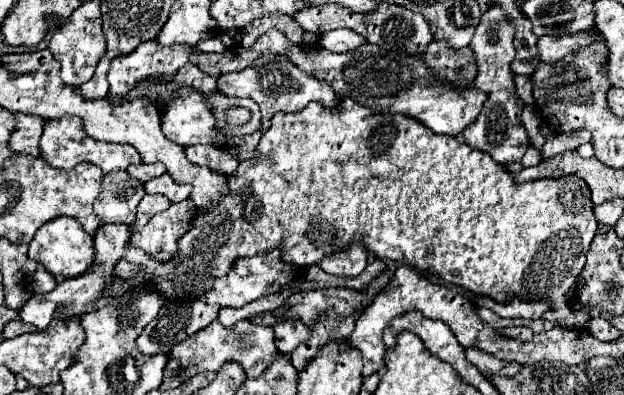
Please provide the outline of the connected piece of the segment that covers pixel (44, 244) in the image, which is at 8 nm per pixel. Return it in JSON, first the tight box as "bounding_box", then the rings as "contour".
{"bounding_box":[29,217,93,277],"contour":[[[55,217],[45,223],[29,243],[29,259],[41,263],[55,277],[79,277],[93,263],[93,237],[71,217]]]}

